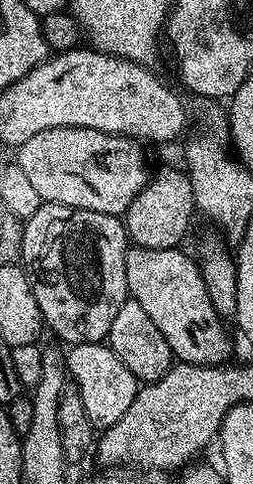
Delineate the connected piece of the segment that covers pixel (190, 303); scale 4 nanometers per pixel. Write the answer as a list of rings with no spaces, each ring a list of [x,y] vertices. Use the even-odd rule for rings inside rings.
[[[130,246],[125,253],[129,295],[139,305],[143,305],[147,317],[155,321],[159,333],[167,337],[167,345],[173,351],[174,360],[204,367],[224,364],[233,343],[225,332],[226,324],[207,297],[200,266],[194,260],[192,263],[183,252],[175,247],[147,249]]]

